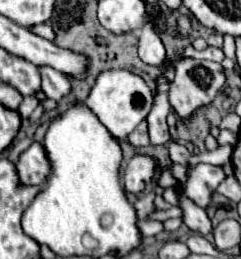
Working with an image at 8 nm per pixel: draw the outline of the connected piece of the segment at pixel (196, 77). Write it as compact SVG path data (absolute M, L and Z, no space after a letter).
M183 57L175 63L175 81L169 89L173 109L187 119L197 107L207 105L225 87L225 73L219 63Z

